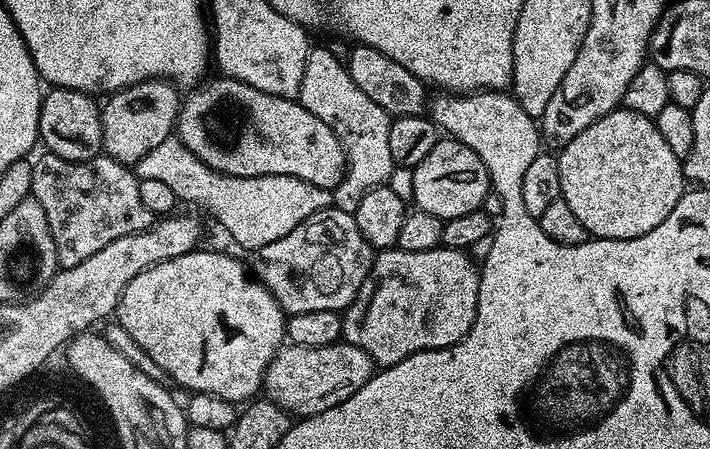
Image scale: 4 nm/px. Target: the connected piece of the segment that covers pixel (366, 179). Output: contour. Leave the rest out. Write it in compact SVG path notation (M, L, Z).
M313 47L309 51L298 103L310 110L314 118L322 118L344 146L344 177L336 188L331 189L332 204L343 212L356 213L362 197L370 194L370 190L387 185L392 173L390 126L393 117L356 85L354 78L350 78L345 61L341 57L339 60L328 48Z

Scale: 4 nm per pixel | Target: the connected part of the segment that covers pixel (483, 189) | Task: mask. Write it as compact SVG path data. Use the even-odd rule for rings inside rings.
M451 138L437 139L434 150L430 150L430 154L426 154L422 162L418 162L412 173L414 194L411 203L419 211L434 214L434 218L443 221L458 218L462 214L479 212L482 198L486 198L490 190L488 171L482 158L478 158L478 154L470 150L470 146Z

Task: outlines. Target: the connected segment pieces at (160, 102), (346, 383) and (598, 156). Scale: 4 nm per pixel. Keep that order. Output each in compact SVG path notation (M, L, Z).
M143 80L134 86L124 88L120 92L113 92L103 101L100 109L102 118L102 142L104 143L103 155L116 160L120 164L134 166L143 155L149 150L154 150L154 146L166 142L166 138L173 135L177 127L177 116L180 113L182 103L181 93L178 94L177 85L166 80Z
M337 342L315 348L285 343L267 366L262 386L267 399L293 417L303 418L322 414L322 410L330 410L330 406L346 402L346 398L362 390L373 374L372 359L353 344Z
M623 106L614 112L607 112L586 126L582 134L559 149L558 174L560 194L566 206L570 206L578 222L586 226L589 237L598 240L629 240L654 230L654 226L658 226L658 222L662 222L662 218L666 218L666 214L678 206L686 191L681 157L676 156L674 150L670 150L669 144L662 139L662 134L658 134L655 119L634 114Z

